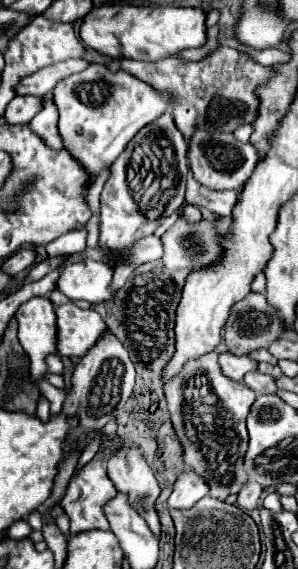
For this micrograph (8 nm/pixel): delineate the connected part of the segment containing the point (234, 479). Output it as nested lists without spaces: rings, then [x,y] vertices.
[[[212,351],[208,357],[184,365],[184,373],[168,385],[166,399],[172,427],[182,443],[182,459],[194,473],[206,479],[210,497],[226,501],[228,495],[240,493],[240,487],[248,483],[244,469],[244,455],[248,451],[246,415],[256,401],[256,393],[244,383],[228,379],[218,367],[218,353]]]

